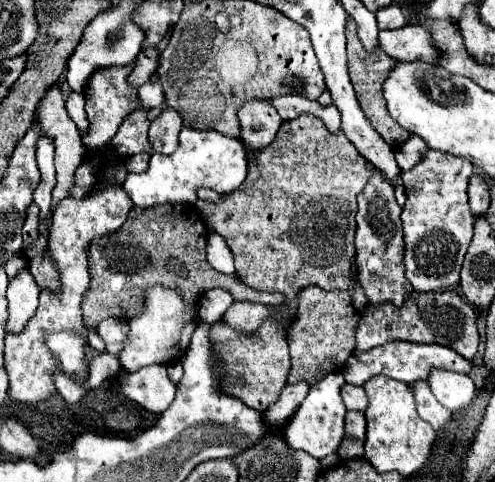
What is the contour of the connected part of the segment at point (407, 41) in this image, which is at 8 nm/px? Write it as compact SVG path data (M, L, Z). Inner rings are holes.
M404 25L400 29L380 31L378 43L390 57L402 63L422 61L440 65L442 59L440 47L436 47L436 41L432 39L432 31L424 25Z

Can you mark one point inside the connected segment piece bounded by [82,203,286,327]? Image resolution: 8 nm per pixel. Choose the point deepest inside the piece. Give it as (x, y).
(165, 243)

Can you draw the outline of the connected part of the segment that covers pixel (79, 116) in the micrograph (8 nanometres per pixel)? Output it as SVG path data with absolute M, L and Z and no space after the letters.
M70 93L70 97L68 97L68 115L76 123L80 133L84 133L86 127L88 127L88 119L86 119L85 97L83 94Z

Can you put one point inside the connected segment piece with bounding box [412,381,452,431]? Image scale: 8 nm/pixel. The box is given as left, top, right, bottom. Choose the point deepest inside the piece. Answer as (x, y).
(430, 409)

